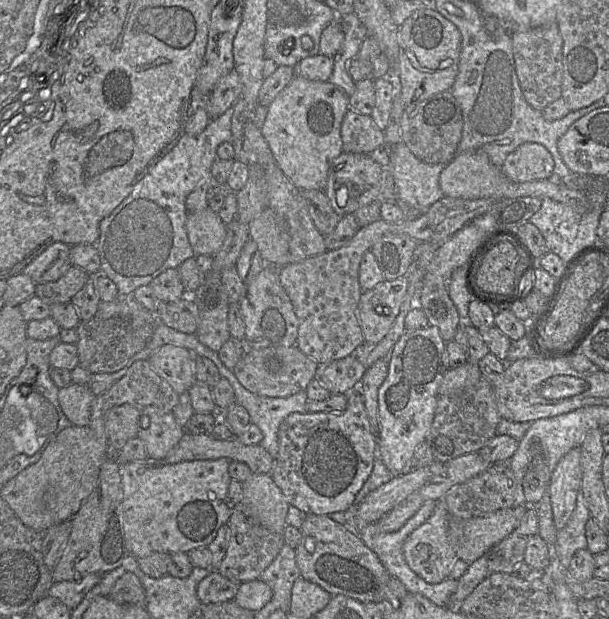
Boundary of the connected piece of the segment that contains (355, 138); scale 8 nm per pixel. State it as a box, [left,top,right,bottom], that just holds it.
[341,108,385,154]

